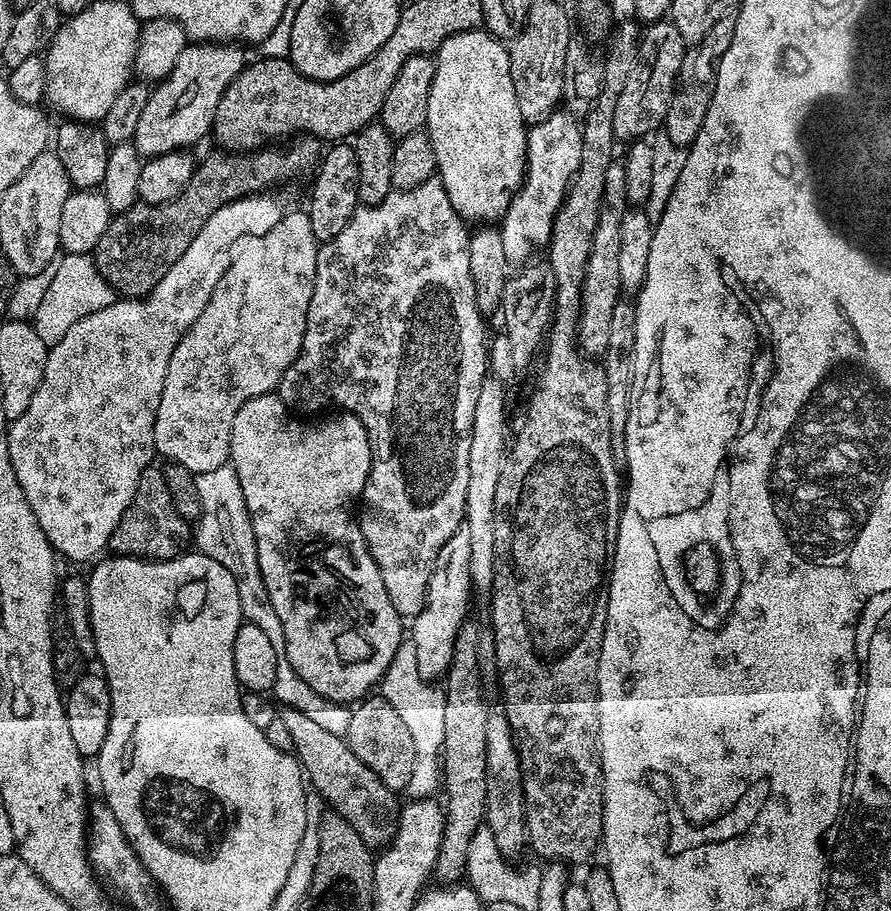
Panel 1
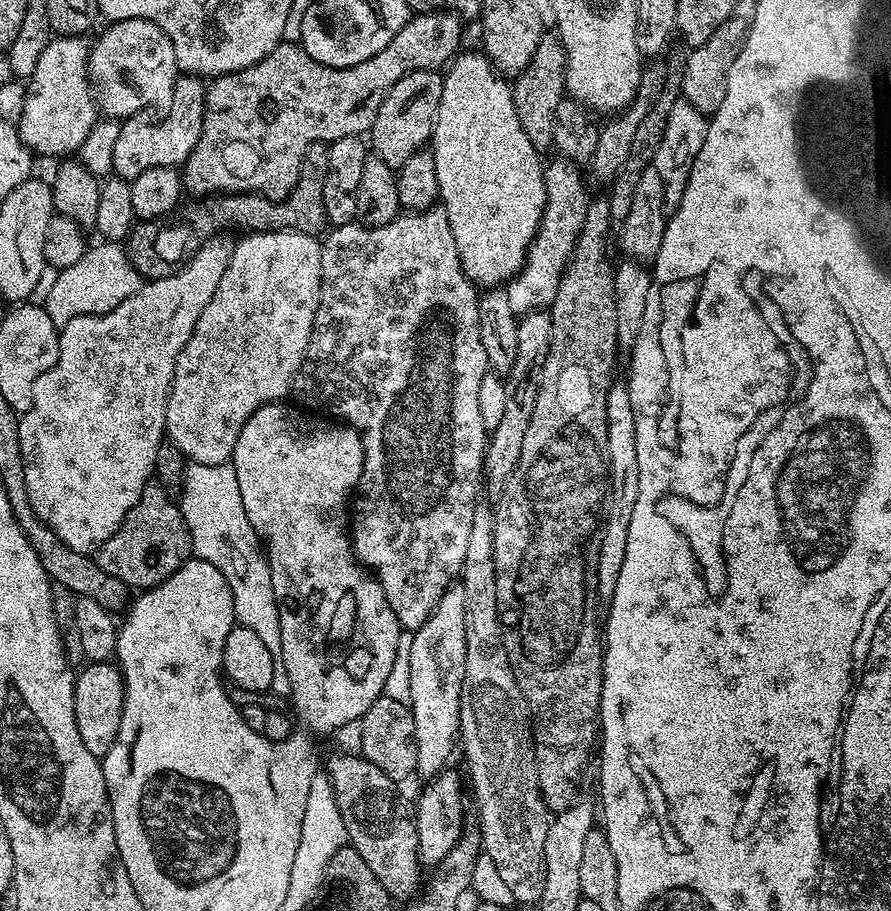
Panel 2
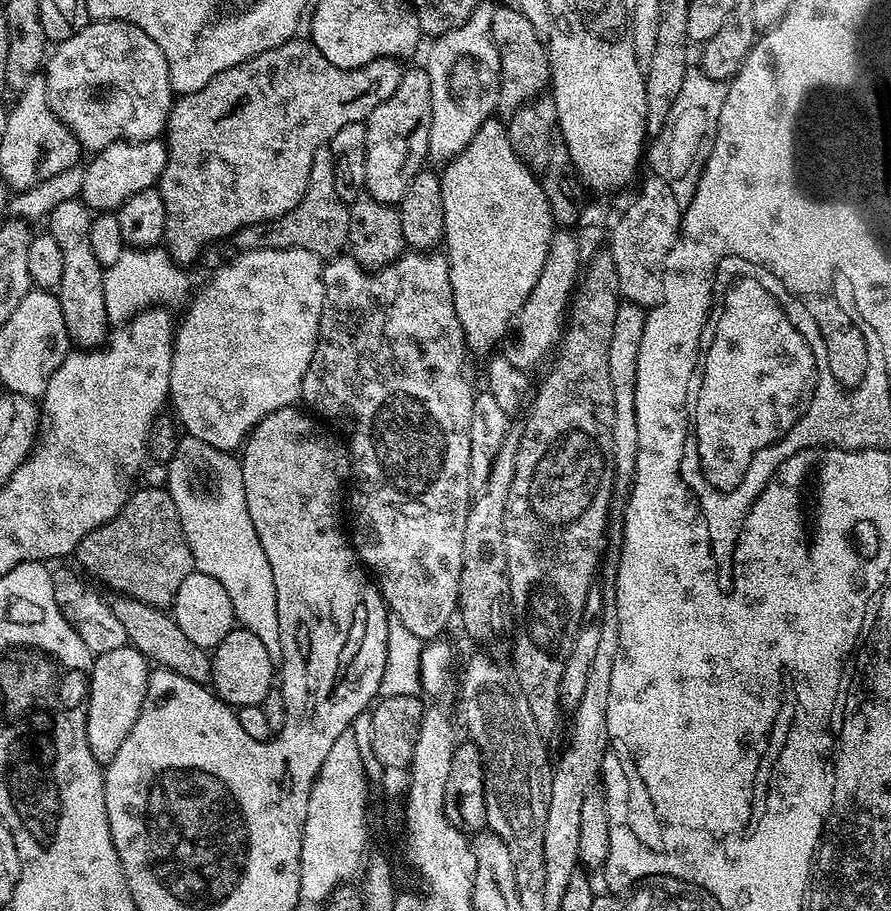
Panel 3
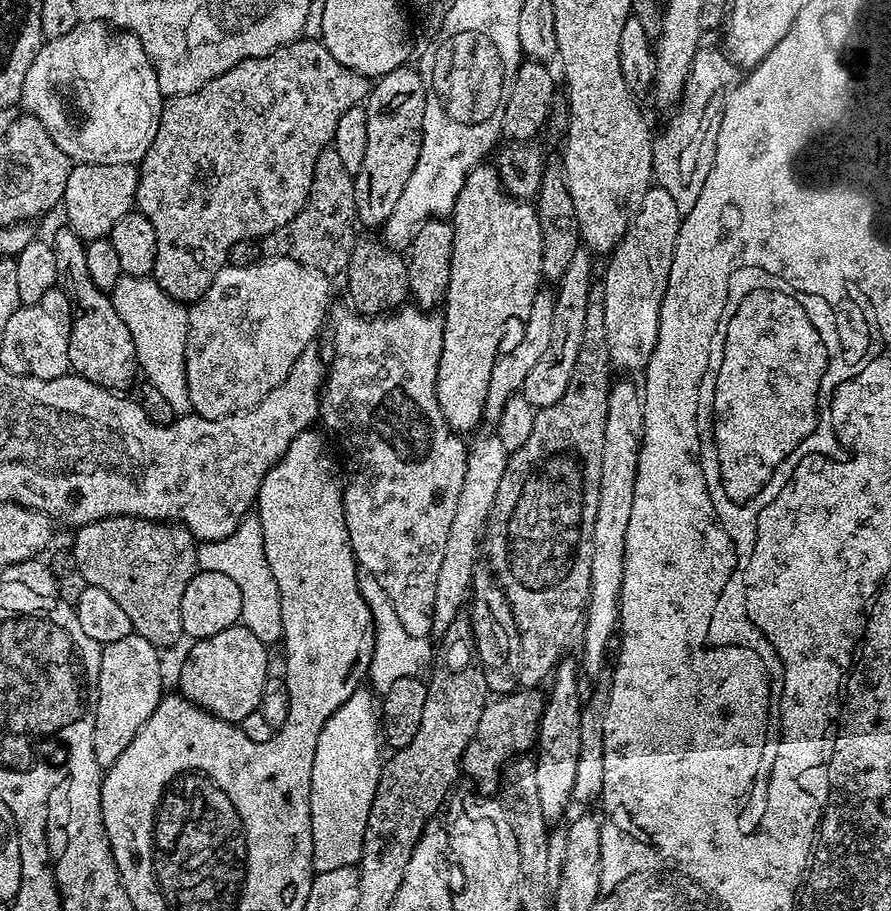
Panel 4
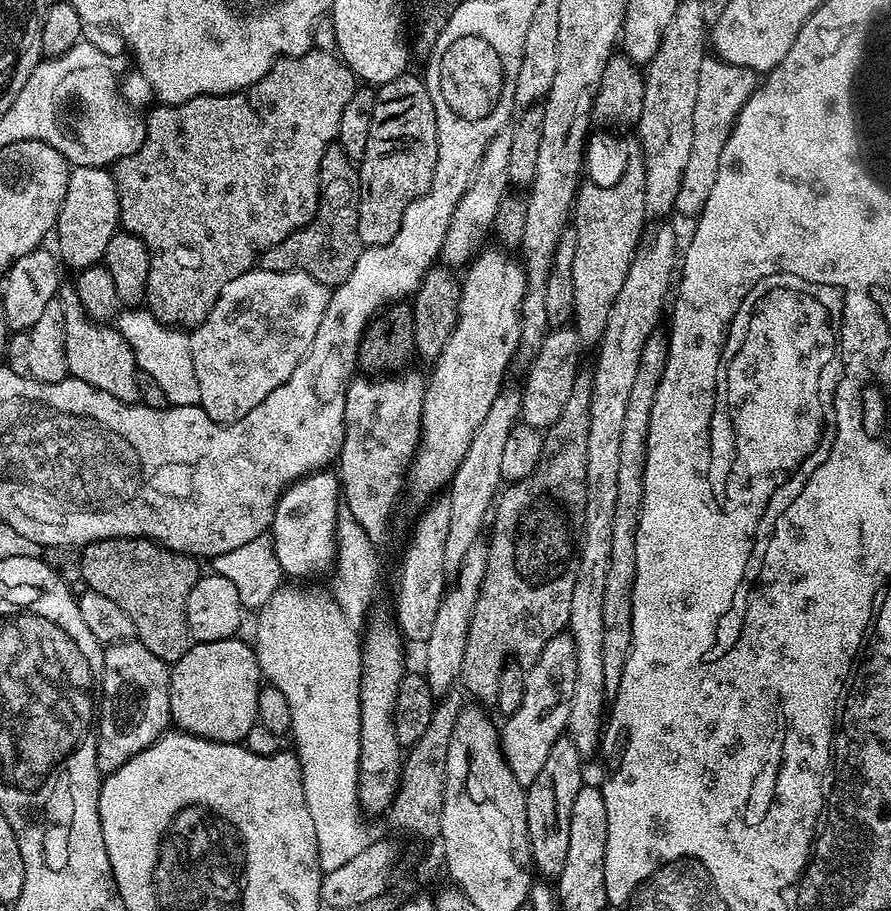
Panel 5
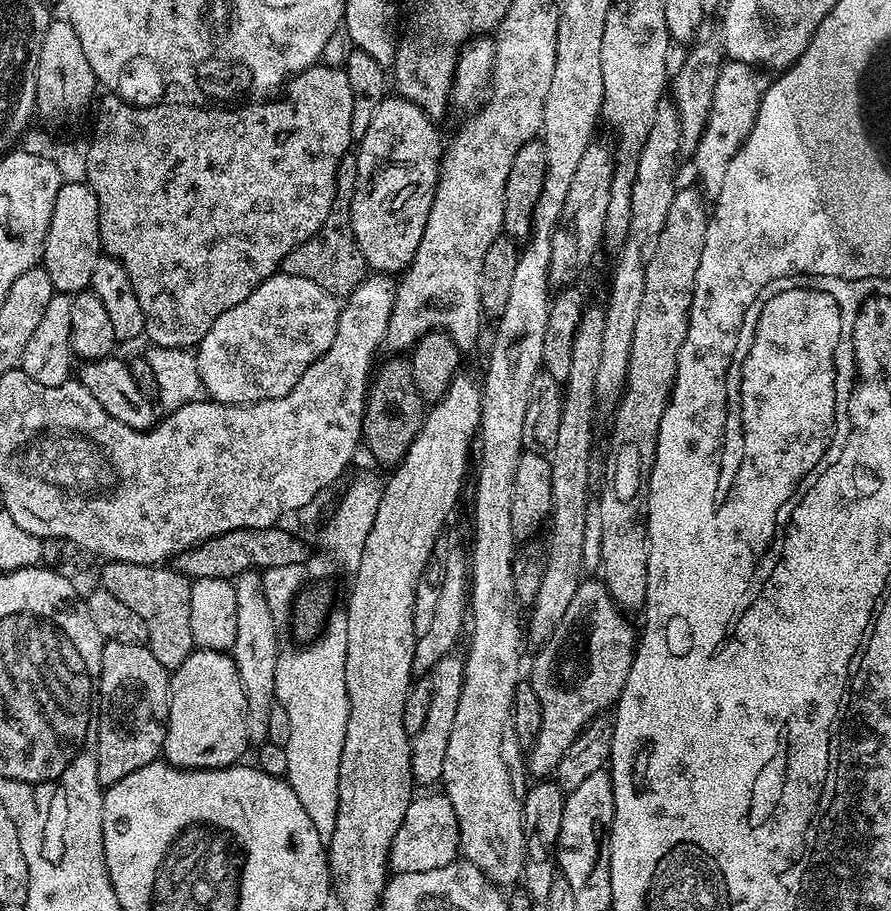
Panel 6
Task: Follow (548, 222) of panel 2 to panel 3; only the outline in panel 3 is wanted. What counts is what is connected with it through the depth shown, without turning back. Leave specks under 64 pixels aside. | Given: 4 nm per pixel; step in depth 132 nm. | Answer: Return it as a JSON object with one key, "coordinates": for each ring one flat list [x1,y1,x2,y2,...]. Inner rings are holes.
{"coordinates":[[568,230,553,231,546,262,542,262,542,274,538,274,538,282,534,282,534,290,530,290,530,298,526,298,514,324,516,353,511,353,510,359,517,367,531,369,531,364,538,363,548,351,549,353,553,351,565,327,566,313,582,274,581,270,582,261,578,254,575,235]]}

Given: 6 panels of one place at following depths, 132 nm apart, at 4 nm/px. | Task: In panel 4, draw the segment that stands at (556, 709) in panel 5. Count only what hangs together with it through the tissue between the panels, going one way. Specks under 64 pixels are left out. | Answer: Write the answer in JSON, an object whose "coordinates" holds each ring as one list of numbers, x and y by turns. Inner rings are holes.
{"coordinates":[[517,690,493,701,493,704,492,701,485,703,482,718,478,718,478,730,472,741,468,743,468,749,464,751,462,772,465,777,473,776,476,780,494,779,495,781,501,766,527,753,528,747,531,749,537,743,537,732,545,705,543,695],[496,767,498,767,497,772]]}

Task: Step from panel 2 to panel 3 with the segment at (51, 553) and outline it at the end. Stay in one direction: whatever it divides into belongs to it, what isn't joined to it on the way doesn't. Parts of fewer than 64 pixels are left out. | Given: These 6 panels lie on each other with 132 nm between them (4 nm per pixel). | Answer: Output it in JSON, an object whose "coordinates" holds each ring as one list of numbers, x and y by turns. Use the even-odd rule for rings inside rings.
{"coordinates":[[119,594,109,599,111,610,117,615,118,622,125,627,129,645,136,648,149,663,157,667,170,669,172,673,181,674,190,681,207,685,212,681,212,658,203,645,193,642,185,633,184,628,178,626,175,617,165,609,150,606,137,599]]}

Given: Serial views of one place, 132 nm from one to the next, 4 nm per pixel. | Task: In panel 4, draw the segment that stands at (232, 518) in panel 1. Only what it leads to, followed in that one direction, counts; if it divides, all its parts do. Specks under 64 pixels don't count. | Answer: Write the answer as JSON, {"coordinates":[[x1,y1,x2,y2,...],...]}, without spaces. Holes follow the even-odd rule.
{"coordinates":[[259,515,245,516,244,521,234,530,234,534,226,538,201,543,196,550,196,562,199,571,222,574,231,587,232,584,236,587,236,592,240,595,239,623,250,636,265,646,281,643,284,631,280,621,282,598,278,594,278,582,274,582,270,562,266,562,264,535]]}

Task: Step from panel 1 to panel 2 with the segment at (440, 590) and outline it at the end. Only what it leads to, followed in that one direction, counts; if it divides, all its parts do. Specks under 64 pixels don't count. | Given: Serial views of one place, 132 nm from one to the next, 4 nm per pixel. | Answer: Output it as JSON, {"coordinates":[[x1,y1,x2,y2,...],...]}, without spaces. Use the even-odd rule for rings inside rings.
{"coordinates":[[459,582,453,583,434,608,434,614,411,633,410,642,410,705,414,714,414,738,418,746,416,772,424,778,435,778,449,767,452,751,457,751,460,734,460,699,466,674,466,598]]}

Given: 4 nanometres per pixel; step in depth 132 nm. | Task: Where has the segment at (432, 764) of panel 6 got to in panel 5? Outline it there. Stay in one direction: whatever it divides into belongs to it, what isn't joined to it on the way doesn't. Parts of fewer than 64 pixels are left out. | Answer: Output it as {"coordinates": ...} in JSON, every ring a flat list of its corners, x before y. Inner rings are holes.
{"coordinates":[[477,539,474,542,474,546,470,546,469,552,464,555,464,561,462,566,454,574,456,580,447,585,442,602,438,606,438,618,434,618,434,630,430,630,430,638,425,640,422,645,422,651,424,651,424,665,422,665,422,671,426,679,428,679,428,685,432,691,433,697,443,698,453,691,452,683,455,685,460,679,460,671,462,670,462,658,464,657,464,651,466,650,466,642,468,641,468,631,470,630,470,622,472,621,472,615,474,614,474,606,478,602,478,594,480,593,480,587,484,581,484,575,486,574,486,562,488,561,488,546,483,539]]}

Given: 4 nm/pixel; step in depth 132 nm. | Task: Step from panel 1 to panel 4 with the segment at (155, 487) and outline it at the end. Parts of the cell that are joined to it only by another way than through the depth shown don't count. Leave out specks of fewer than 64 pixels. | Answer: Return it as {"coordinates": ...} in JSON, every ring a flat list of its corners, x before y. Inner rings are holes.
{"coordinates":[[115,516,102,518,98,522,90,522,75,529,76,545,70,551,78,562,78,570,82,570,82,578,86,578,89,588,106,590,118,606,129,616,132,631,135,635,146,638,157,650,172,648,184,636,184,595,186,586,196,576,197,541,181,526,159,520,143,520,137,516]]}

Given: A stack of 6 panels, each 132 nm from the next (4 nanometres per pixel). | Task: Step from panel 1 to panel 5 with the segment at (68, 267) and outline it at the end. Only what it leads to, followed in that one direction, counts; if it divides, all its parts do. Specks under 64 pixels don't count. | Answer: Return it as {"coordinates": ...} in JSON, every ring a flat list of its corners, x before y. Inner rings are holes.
{"coordinates":[[146,308,123,309,117,315,116,327,134,350,137,369,154,378,169,405,199,405,201,390,194,373,191,337,185,331,161,323]]}

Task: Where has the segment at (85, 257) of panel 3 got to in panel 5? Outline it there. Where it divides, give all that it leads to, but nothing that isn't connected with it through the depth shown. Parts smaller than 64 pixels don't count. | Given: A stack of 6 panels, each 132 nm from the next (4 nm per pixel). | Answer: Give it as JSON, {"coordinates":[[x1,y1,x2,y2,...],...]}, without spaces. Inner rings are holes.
{"coordinates":[[61,283,58,298,62,302,62,310,64,311,66,366,68,367,69,377,74,380,86,382,98,390,106,390,106,394,114,394,114,398,118,398,127,404,137,403,140,400,140,391,138,390,138,382,136,381,138,369,135,354,129,342,126,342,123,334,111,323,91,320,86,314,86,310,82,310,82,302,78,302,78,294,71,283]]}

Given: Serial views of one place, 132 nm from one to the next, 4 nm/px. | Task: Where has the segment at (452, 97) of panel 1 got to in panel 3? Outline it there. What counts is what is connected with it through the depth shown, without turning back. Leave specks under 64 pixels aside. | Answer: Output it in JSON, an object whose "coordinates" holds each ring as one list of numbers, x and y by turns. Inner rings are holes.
{"coordinates":[[493,118,488,120,483,126,482,130,478,130,478,134,474,134,474,138,471,142,466,145,465,148,461,150,459,154,454,157,454,159,447,161,443,165,444,172,442,171,442,175,440,176,440,189,442,190,442,210,444,211,444,238,443,243,446,245,446,255,448,257,448,269,450,270,450,286,452,287,452,293,454,294,454,310,458,310,458,320,462,322,462,330,464,331,464,337,466,338,466,342,468,343,469,349,473,353,476,352,488,352,491,353,496,343,499,342,500,339,503,338,504,335,509,335,510,329,513,327,514,321,519,317,520,311,522,310,522,306,526,302,526,298,530,298,530,290,534,290,534,282,538,282,538,274,542,274,542,262,546,262,546,254,548,253,548,247,550,246,550,242,552,241,552,234,554,231,554,221,552,219,552,211,550,210,550,202,546,198,546,194,544,193,544,185,538,179,537,173,531,172,528,167,520,159,518,158,518,154,514,154,514,146,510,144,510,138,508,137,507,127,503,123,499,124,499,119]]}

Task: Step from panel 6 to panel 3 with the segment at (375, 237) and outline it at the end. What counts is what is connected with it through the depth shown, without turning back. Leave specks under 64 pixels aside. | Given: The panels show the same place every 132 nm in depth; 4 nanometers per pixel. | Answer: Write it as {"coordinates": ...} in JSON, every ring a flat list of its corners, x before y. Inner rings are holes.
{"coordinates":[[423,67,408,68,398,90,382,102,366,118,366,182,367,195,378,202,399,205,400,199,410,190,410,182,425,167,424,160,429,159,430,118,432,117,432,98,430,78]]}

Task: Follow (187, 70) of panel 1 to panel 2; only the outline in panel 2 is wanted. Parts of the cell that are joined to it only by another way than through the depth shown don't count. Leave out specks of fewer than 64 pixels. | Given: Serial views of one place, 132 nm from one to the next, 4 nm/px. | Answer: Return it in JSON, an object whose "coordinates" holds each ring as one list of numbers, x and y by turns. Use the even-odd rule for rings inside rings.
{"coordinates":[[184,74,177,79,172,103,164,114,168,116,161,120,151,120,148,117,151,115,139,112,127,117,118,130,118,143,114,146,113,173,120,179,131,182,138,178,138,174,142,174,142,170,150,170,154,166,176,168,183,165,202,134,205,91,206,84,201,77]]}

